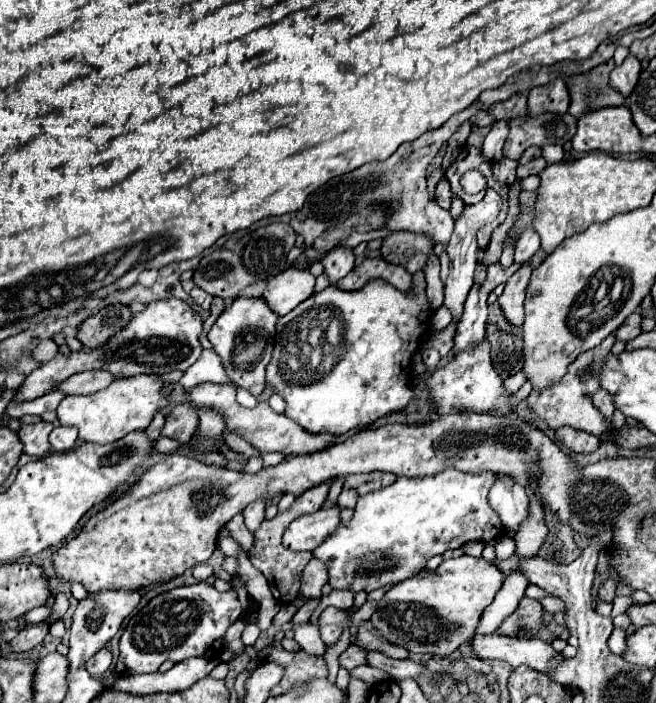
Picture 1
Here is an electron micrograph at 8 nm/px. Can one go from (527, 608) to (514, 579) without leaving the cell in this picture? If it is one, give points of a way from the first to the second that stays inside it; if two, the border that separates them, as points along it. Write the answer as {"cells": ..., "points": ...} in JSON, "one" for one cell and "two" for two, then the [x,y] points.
{"cells":"two","points":[[497,632],[498,627],[503,623],[503,620],[516,610],[516,607],[518,607],[518,603],[525,596]]}

